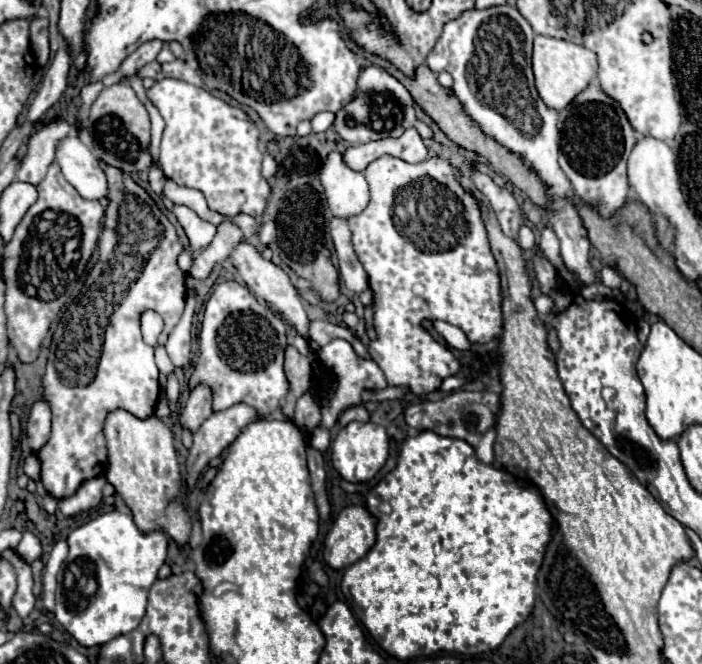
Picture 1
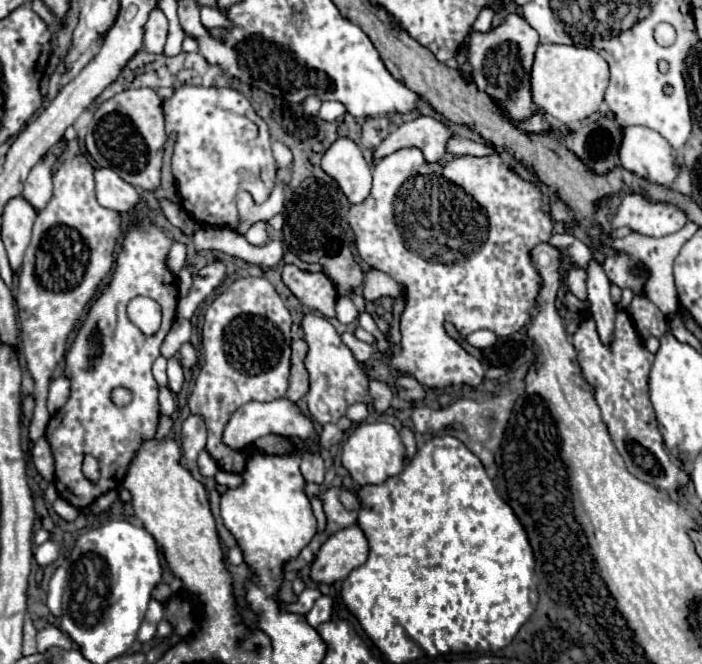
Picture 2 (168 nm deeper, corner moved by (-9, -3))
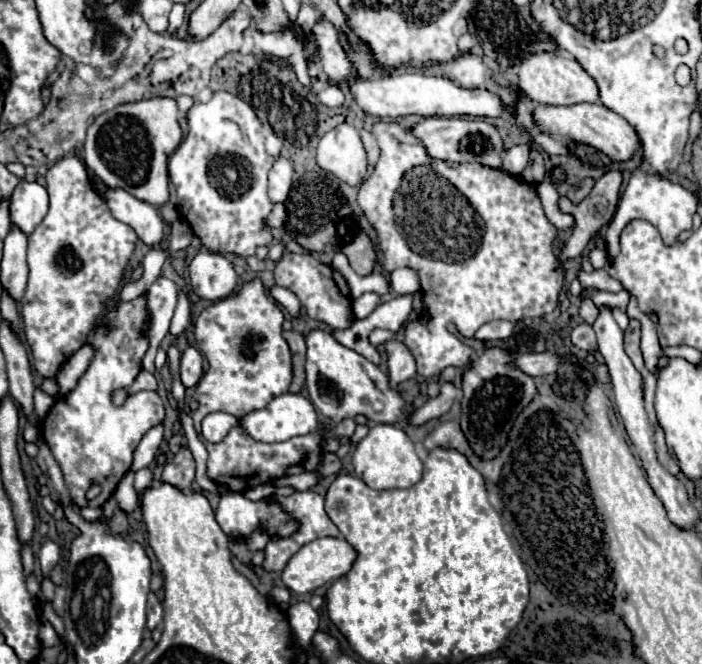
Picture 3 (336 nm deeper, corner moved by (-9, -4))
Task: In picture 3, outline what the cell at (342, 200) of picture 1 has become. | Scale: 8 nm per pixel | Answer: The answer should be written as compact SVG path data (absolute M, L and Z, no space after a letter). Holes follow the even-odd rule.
M339 124L317 146L317 164L349 186L359 186L367 174L367 158L357 128Z

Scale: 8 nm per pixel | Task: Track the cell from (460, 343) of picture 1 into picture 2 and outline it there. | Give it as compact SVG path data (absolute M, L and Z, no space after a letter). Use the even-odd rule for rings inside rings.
M481 329L481 331L475 331L475 333L467 335L465 339L467 339L469 345L473 345L473 347L477 347L477 349L485 349L485 347L495 345L495 341L497 341L499 337L497 337L493 331L489 331L489 329Z

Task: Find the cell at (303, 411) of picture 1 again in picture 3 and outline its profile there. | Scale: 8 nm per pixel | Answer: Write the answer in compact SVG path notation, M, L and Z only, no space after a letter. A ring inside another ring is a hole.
M311 330L305 336L307 342L307 392L313 406L333 422L345 418L355 418L363 414L367 420L395 424L403 416L403 398L395 388L389 386L387 374L379 366L371 364L367 358L355 350L339 344L329 330Z

